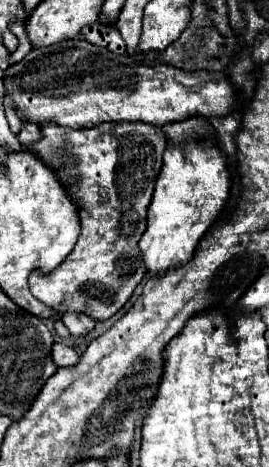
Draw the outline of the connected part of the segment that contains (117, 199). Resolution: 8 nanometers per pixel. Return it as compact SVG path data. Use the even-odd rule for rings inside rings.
M118 122L108 124L108 128L102 130L78 130L78 138L74 138L74 134L70 138L70 128L40 126L40 130L44 136L38 144L30 146L30 150L36 150L44 160L48 160L48 164L58 172L58 178L66 184L72 200L78 202L82 234L58 268L52 272L34 270L30 274L30 292L52 310L80 310L94 320L106 320L126 304L136 284L144 278L140 254L136 254L136 242L146 226L146 208L152 200L156 176L162 168L166 140L156 126L142 122Z

